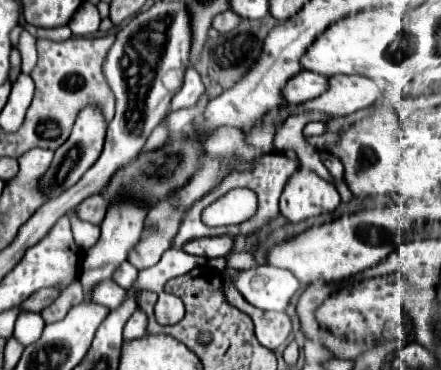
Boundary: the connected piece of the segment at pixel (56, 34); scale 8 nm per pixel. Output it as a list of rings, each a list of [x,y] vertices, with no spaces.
[[[20,24],[20,26],[36,38],[48,38],[48,40],[56,40],[56,42],[66,40],[66,38],[72,36],[68,26],[58,26],[58,28],[36,28],[36,26],[30,26],[30,24]]]

